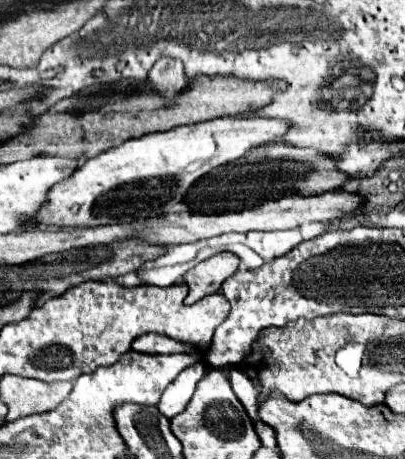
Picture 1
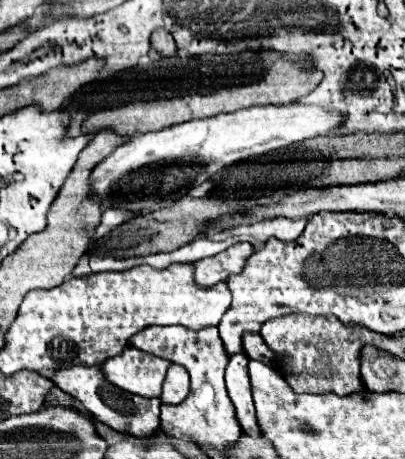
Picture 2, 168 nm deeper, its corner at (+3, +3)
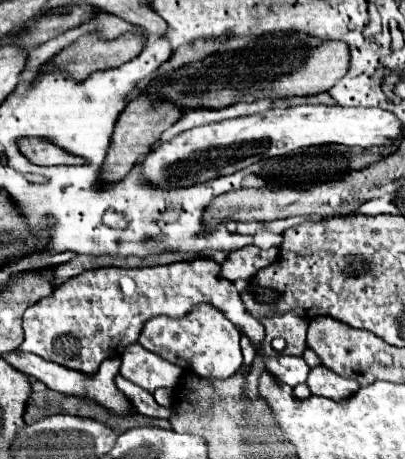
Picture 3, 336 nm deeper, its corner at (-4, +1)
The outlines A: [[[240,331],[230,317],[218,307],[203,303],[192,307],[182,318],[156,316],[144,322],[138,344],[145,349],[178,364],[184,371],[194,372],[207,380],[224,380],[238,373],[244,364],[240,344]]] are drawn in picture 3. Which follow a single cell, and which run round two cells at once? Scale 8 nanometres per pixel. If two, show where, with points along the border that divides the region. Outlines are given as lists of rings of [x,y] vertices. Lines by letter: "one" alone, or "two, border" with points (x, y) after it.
A: one

